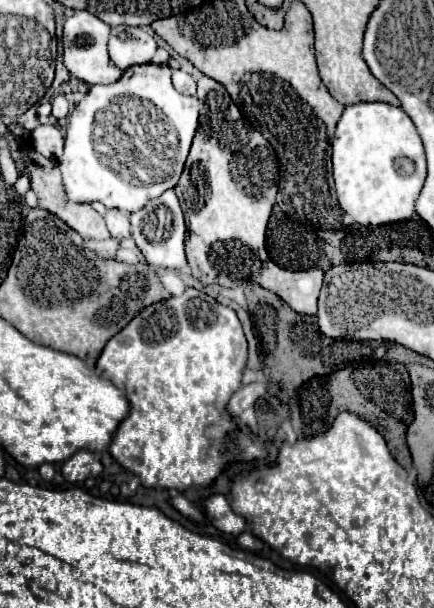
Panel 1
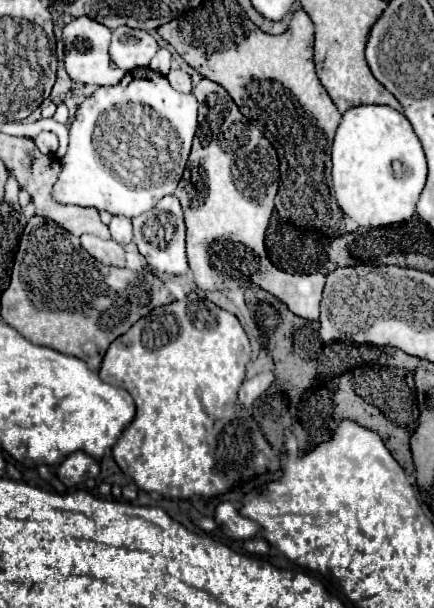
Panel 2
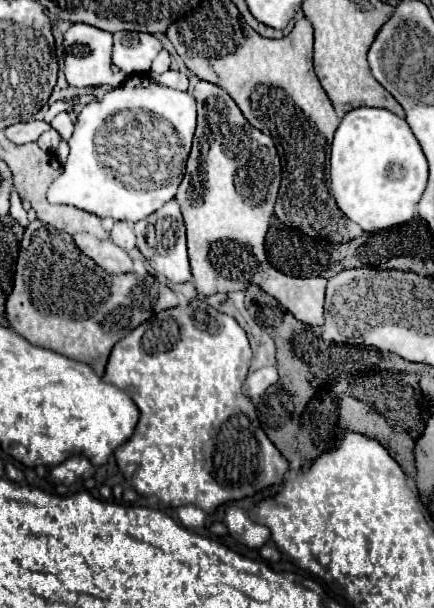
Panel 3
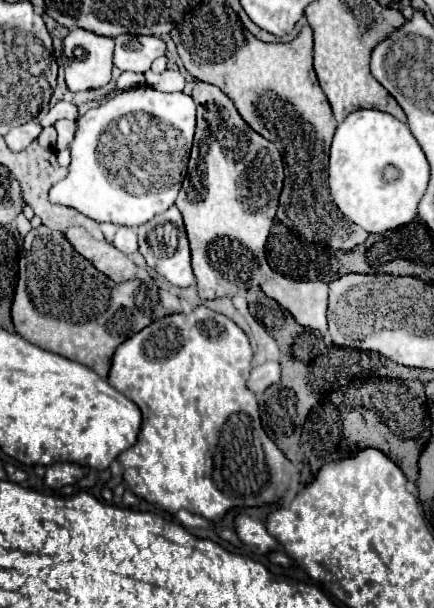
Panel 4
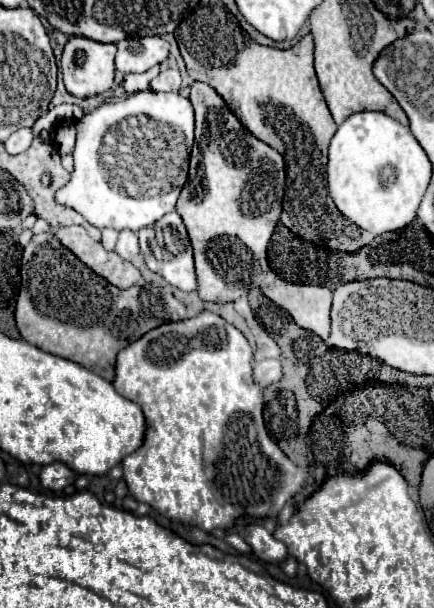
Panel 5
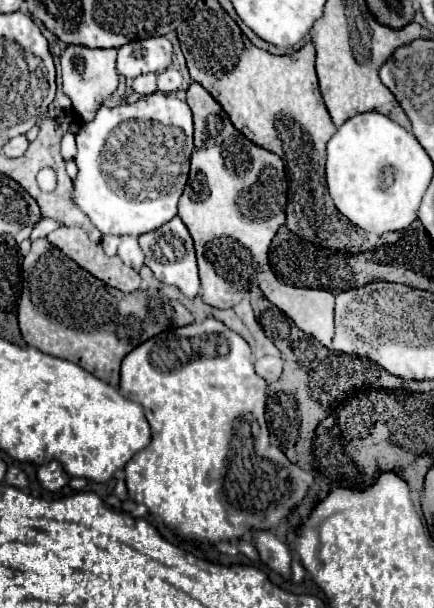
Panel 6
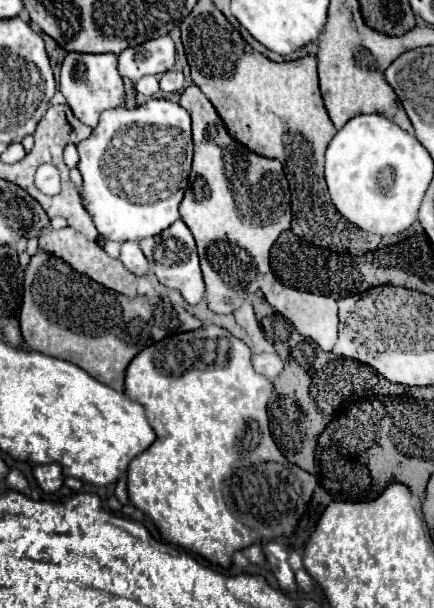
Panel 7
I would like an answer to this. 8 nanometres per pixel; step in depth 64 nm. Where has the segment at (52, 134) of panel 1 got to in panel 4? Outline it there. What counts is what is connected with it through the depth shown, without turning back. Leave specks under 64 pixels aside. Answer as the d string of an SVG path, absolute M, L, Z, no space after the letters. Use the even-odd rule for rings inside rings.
M52 126L44 128L42 134L38 136L38 144L40 144L42 148L54 148L54 146L56 146L56 130L54 130Z

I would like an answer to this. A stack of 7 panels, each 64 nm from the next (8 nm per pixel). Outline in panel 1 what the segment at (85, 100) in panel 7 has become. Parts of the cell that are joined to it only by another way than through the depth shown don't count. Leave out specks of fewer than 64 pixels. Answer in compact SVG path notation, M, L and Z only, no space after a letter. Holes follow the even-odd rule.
M86 10L72 12L66 18L64 36L62 36L64 66L68 68L68 72L74 78L84 80L86 84L112 84L122 76L122 70L114 62L110 62L110 56L108 56L108 50L106 50L108 34L110 34L110 26L104 24L98 16L92 16L90 12L86 12Z

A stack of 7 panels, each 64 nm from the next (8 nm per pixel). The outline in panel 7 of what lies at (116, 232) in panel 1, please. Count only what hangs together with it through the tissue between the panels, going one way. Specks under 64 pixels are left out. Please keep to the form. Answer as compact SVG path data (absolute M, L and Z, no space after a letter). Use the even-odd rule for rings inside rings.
M122 242L120 260L136 276L142 276L148 272L148 262L146 262L146 256L142 254L138 242Z

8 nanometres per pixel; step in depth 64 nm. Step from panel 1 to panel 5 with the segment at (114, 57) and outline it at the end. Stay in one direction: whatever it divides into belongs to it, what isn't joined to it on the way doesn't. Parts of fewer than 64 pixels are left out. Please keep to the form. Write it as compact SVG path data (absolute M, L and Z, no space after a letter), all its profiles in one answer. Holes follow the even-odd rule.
M160 36L124 38L116 46L116 70L122 74L148 72L154 64L164 62L170 50L170 44Z

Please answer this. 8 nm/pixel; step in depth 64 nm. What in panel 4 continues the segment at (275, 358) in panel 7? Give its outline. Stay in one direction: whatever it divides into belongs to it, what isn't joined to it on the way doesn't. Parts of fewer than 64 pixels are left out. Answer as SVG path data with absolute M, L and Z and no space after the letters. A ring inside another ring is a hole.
M266 362L262 366L256 366L248 378L248 388L254 394L262 394L268 386L276 384L280 380L280 366L278 362Z

